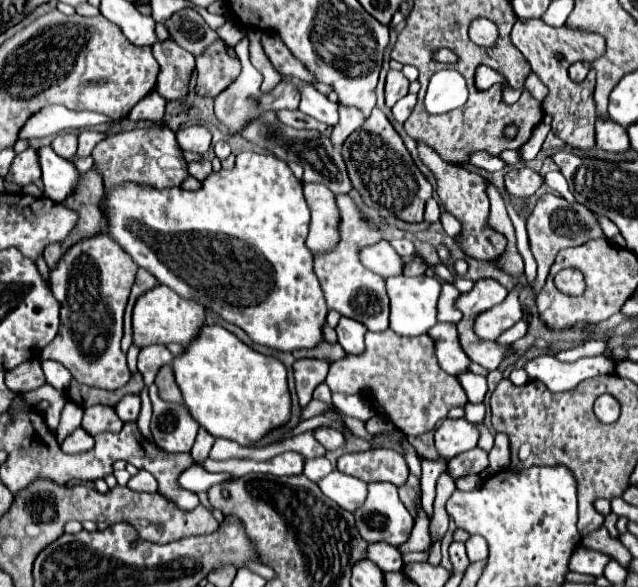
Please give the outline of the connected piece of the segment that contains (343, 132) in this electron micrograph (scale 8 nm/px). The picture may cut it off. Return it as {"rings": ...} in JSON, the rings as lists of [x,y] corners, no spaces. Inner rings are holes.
{"rings":[[[341,107],[341,109],[339,109],[339,127],[337,127],[337,129],[333,127],[333,137],[331,137],[333,145],[335,145],[337,149],[341,149],[343,141],[349,137],[349,133],[357,131],[363,121],[365,121],[365,117],[363,117],[357,109]]]}

